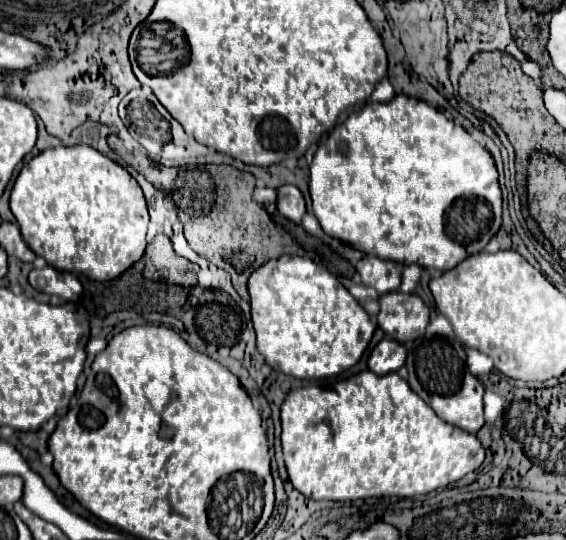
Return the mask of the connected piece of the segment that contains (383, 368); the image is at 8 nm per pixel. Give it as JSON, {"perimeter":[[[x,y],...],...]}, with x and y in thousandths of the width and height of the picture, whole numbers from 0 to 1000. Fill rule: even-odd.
{"perimeter":[[[677,626],[659,644],[648,674],[652,674],[655,689],[677,696],[687,689],[701,689],[716,674],[716,663],[719,663],[719,644],[712,637],[705,637],[701,630]]]}

